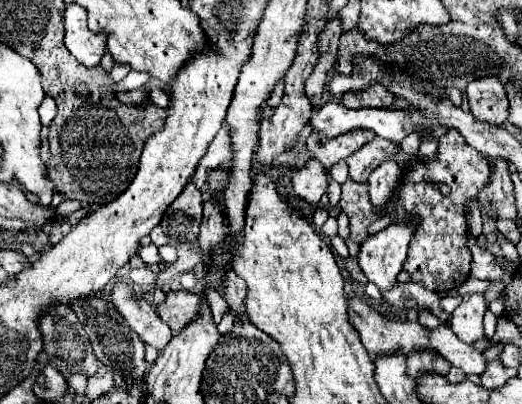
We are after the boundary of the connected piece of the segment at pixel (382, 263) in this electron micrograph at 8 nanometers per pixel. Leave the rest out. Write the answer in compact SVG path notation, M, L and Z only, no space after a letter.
M395 223L383 231L371 235L359 253L359 265L367 281L375 283L381 291L397 283L397 275L407 259L407 245L411 241L413 227Z

